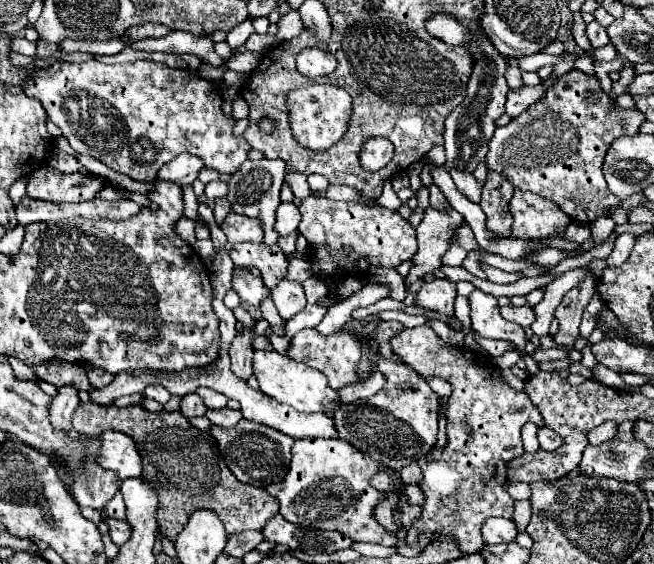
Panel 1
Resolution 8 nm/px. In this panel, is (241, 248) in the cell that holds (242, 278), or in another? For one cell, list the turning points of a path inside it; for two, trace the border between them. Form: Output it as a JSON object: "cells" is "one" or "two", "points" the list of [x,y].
{"cells":"two","points":[[235,266],[251,268],[256,273],[259,273],[269,292]]}

